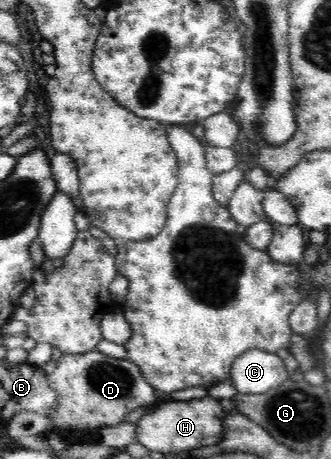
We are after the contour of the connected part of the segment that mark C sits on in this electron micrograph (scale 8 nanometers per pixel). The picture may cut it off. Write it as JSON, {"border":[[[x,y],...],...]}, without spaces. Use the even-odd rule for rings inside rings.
{"border":[[[255,348],[235,359],[229,382],[237,393],[262,394],[275,389],[288,376],[283,359],[276,353]]]}

